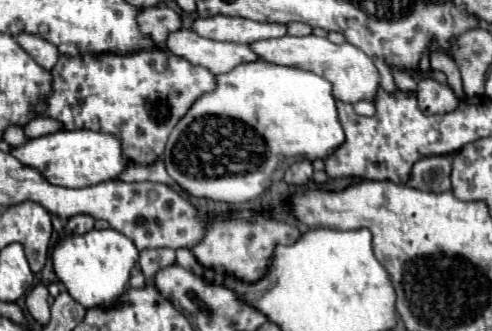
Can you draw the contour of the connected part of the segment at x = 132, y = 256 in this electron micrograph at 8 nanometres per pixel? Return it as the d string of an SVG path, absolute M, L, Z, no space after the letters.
M92 229L84 235L64 235L52 253L58 279L82 307L114 307L114 299L128 287L132 267L138 261L138 249L132 239L116 229Z

